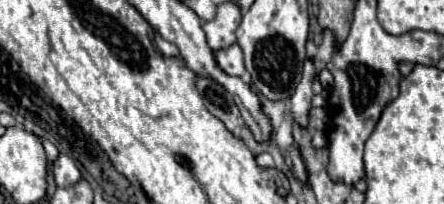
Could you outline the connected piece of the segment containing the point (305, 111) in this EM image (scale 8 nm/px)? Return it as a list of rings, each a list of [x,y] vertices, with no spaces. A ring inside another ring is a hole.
[[[309,58],[305,62],[305,70],[303,70],[303,78],[295,90],[295,94],[291,96],[291,104],[293,104],[293,118],[301,124],[307,126],[307,116],[309,116],[309,108],[311,108],[311,98],[313,98],[313,82],[317,80],[317,72],[315,72],[315,64]]]

